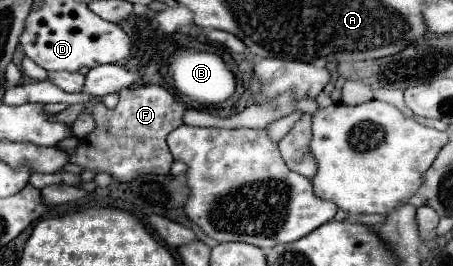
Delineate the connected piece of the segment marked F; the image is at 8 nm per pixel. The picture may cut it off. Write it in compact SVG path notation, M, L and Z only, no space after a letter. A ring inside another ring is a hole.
M159 85L127 87L119 95L115 109L107 109L103 101L69 105L65 111L53 115L53 121L67 125L69 129L79 115L91 113L95 119L95 129L79 139L79 145L67 151L69 161L85 171L109 173L115 181L131 181L139 175L167 175L173 163L173 155L167 149L167 135L183 124L185 105L175 101L173 95Z

